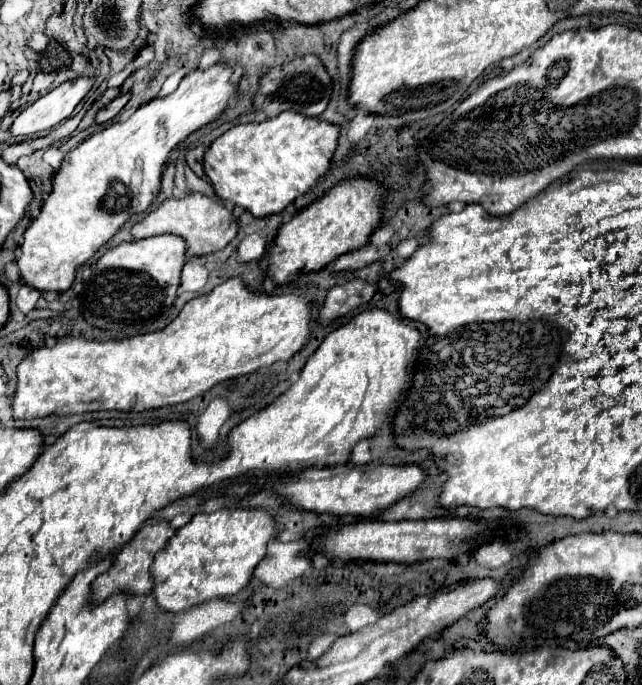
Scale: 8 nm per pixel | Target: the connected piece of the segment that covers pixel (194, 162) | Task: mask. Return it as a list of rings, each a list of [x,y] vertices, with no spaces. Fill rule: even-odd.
[[[197,146],[197,148],[191,148],[191,150],[187,152],[187,156],[185,156],[187,166],[189,166],[197,176],[203,176],[203,168],[201,168],[203,152],[205,152],[205,148],[203,148],[203,146]]]

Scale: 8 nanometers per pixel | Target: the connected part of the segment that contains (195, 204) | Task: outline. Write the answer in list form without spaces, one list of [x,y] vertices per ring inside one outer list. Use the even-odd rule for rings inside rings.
[[[191,192],[181,200],[167,198],[159,208],[149,212],[141,222],[137,222],[131,228],[133,240],[143,240],[143,238],[161,236],[161,234],[181,236],[187,244],[187,256],[199,258],[199,256],[205,256],[205,254],[225,248],[237,234],[237,222],[233,218],[231,210],[221,200],[211,200],[205,194]]]

